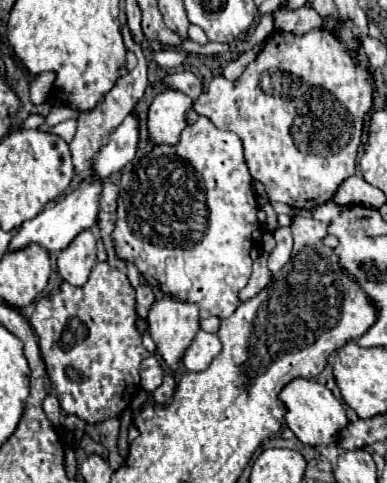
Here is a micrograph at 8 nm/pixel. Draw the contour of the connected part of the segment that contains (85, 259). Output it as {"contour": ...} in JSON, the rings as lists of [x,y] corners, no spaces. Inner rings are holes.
{"contour":[[[90,230],[80,232],[68,248],[58,254],[58,274],[72,286],[84,286],[96,262],[96,238]]]}

